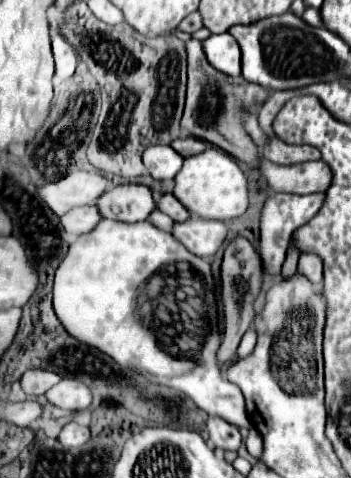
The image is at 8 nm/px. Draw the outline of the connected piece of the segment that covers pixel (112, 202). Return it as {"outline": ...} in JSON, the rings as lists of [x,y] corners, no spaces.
{"outline":[[[118,185],[98,199],[98,209],[104,219],[124,221],[124,223],[136,223],[148,219],[148,215],[154,211],[156,203],[152,197],[152,191],[144,185]]]}

